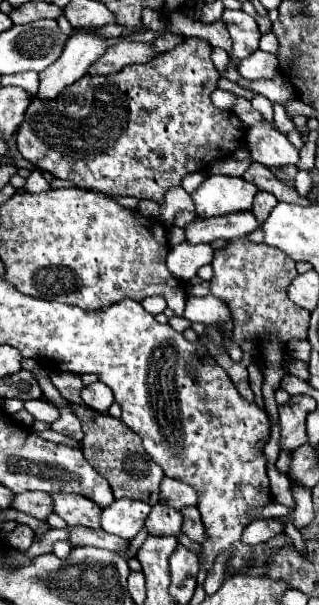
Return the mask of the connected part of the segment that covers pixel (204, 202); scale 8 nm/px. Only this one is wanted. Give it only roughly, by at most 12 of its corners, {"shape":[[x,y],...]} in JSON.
{"shape":[[211,175],[193,201],[199,217],[251,211],[257,185]]}

